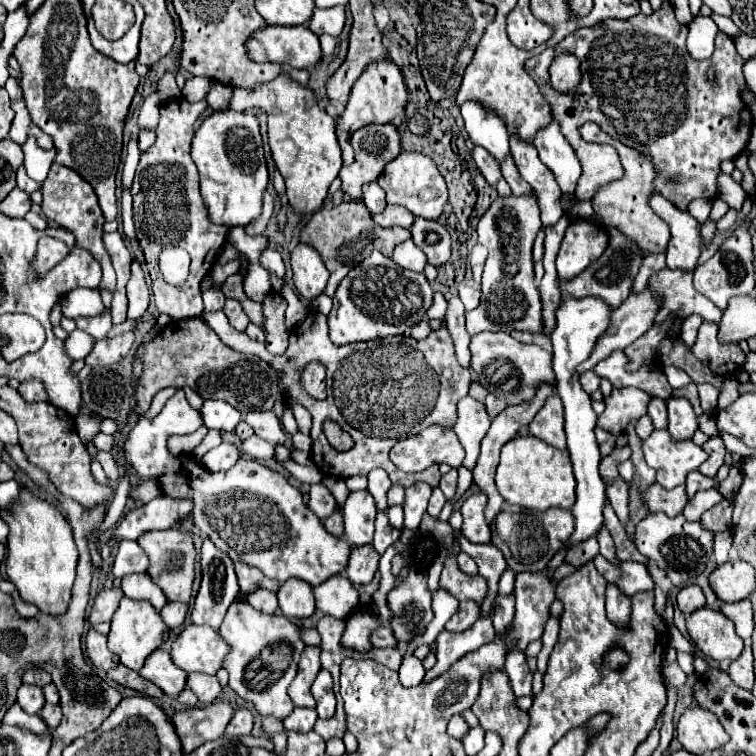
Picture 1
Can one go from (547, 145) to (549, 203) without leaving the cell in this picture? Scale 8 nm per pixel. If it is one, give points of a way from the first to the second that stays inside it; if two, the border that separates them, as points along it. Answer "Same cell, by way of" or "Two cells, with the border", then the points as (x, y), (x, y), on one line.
Two cells, with the border (533, 144), (536, 146), (538, 155), (545, 168), (552, 171), (563, 194)

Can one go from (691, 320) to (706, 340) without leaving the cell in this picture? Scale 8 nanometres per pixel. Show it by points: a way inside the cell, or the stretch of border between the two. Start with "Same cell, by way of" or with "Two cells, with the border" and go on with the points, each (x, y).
Two cells, with the border (691, 348), (692, 345), (696, 342), (698, 329), (700, 328), (700, 325), (703, 323), (703, 320)

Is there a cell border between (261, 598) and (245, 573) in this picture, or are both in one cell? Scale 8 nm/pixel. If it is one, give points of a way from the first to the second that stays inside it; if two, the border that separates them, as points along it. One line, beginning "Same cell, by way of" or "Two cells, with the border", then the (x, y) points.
Two cells, with the border (244, 597), (248, 595), (248, 593), (252, 593), (252, 591), (255, 591), (257, 588), (260, 587), (265, 587), (266, 589), (276, 591)

